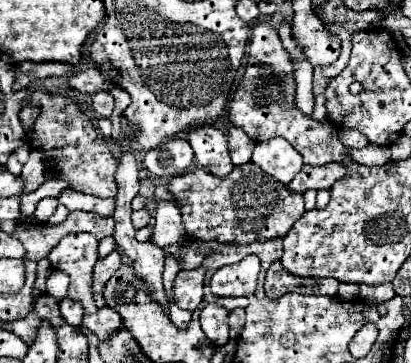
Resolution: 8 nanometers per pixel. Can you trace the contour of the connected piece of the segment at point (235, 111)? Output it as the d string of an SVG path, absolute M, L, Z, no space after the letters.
M259 23L251 31L247 63L243 67L241 83L227 107L227 115L233 125L241 127L253 141L271 137L287 139L303 157L303 161L343 161L345 157L361 165L385 165L391 159L391 151L385 145L367 145L363 149L345 147L339 141L337 129L327 121L315 121L301 113L295 105L295 71L289 51L285 51L275 29L267 23Z

